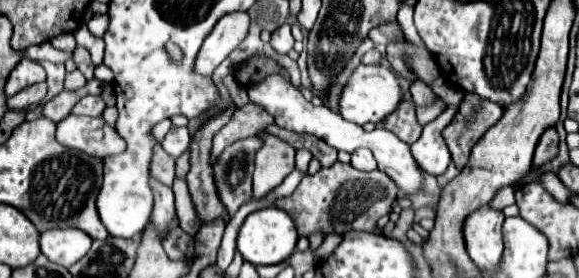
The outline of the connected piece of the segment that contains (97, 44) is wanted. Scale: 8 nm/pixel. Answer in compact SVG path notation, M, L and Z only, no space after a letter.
M79 28L74 32L77 45L86 47L91 55L91 60L95 66L103 63L105 43L103 39L88 39L88 37L80 37Z

